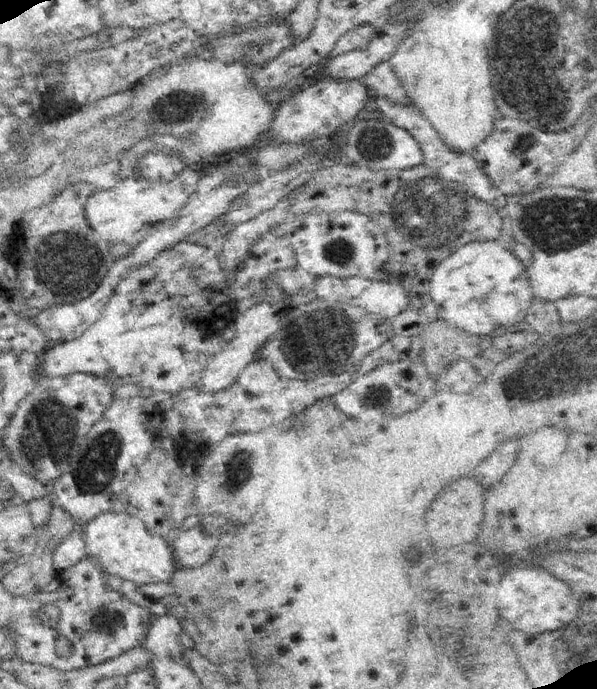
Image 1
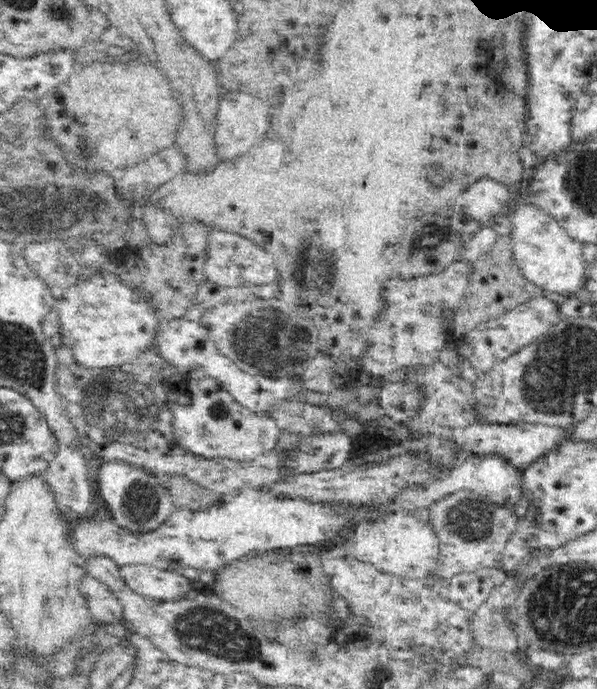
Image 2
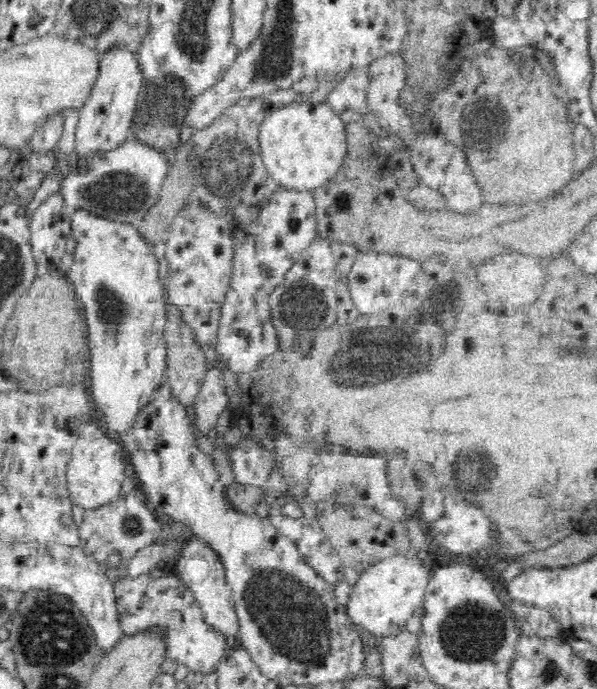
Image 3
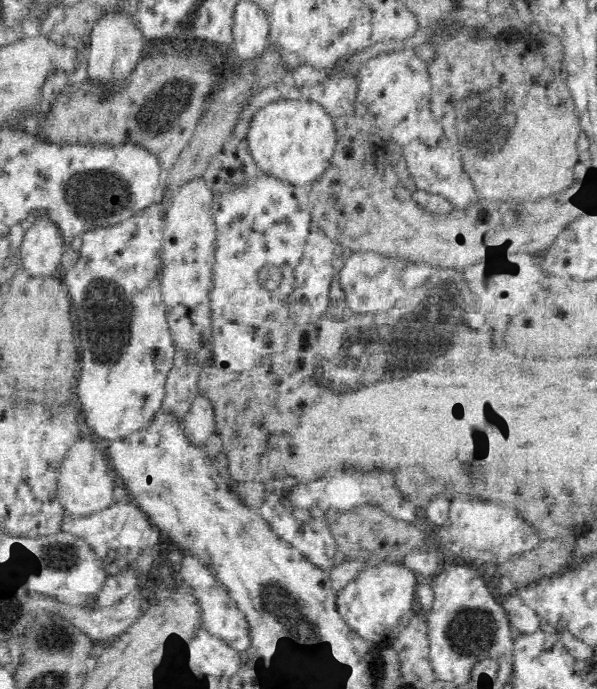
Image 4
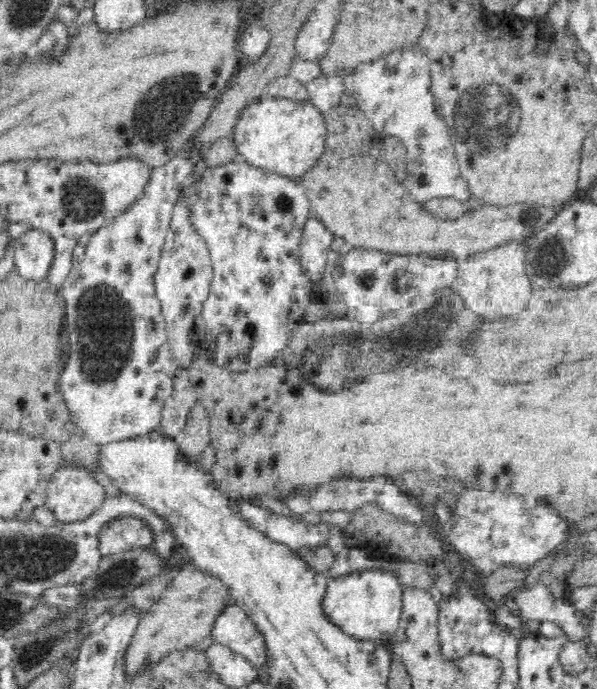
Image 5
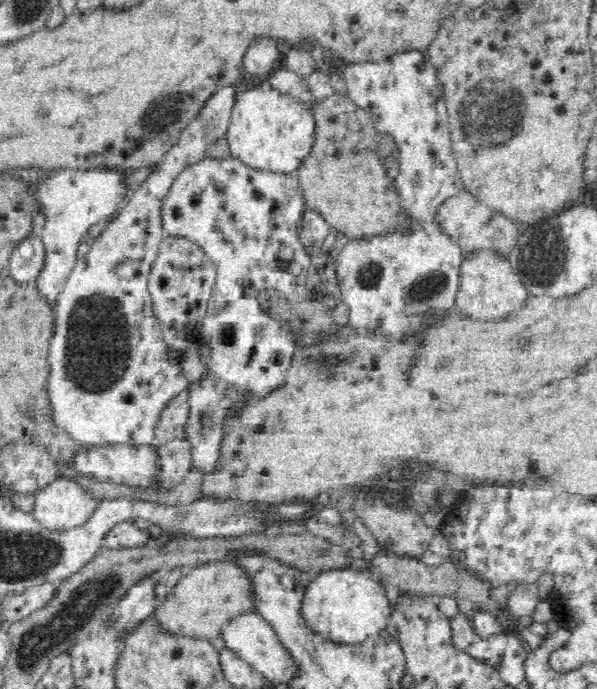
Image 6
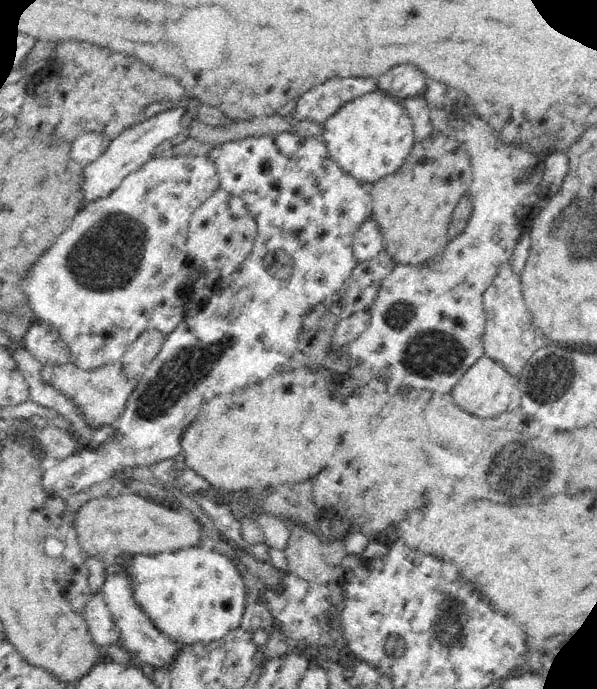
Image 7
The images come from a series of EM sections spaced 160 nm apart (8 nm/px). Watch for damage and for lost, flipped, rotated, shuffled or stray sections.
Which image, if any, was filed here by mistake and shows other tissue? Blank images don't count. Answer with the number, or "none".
none

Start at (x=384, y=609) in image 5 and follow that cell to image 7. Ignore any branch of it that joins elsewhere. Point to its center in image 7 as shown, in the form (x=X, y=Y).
(x=193, y=596)

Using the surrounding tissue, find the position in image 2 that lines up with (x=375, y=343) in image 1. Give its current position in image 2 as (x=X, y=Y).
(x=229, y=312)

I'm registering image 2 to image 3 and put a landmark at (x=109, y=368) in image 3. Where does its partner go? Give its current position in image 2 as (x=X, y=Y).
(x=313, y=535)

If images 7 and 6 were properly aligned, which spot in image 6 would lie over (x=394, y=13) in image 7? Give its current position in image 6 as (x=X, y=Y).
(x=227, y=7)

